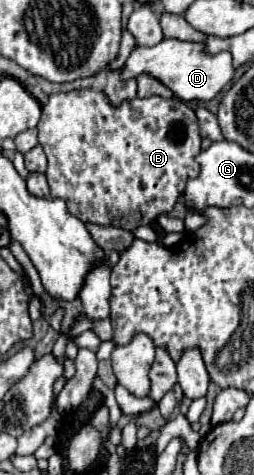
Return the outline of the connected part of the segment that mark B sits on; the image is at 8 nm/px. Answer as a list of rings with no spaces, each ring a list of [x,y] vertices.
[[[73,90],[67,94],[53,94],[43,106],[37,124],[39,144],[45,148],[49,166],[47,182],[53,198],[63,198],[69,212],[81,222],[95,222],[103,226],[117,226],[133,230],[141,224],[151,224],[159,214],[173,210],[183,194],[185,182],[199,174],[195,156],[201,150],[201,136],[195,112],[179,98],[133,98],[121,106],[111,106],[103,92]]]

